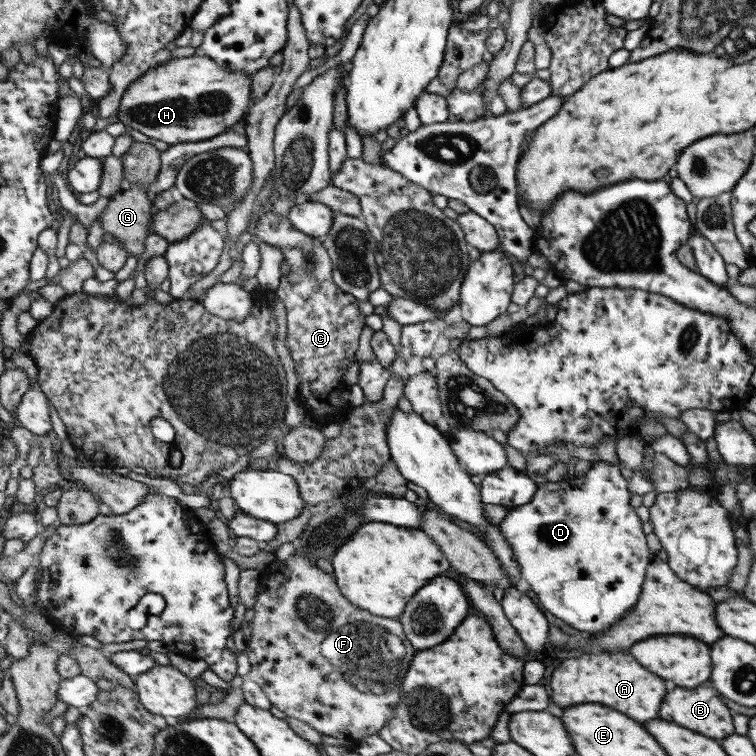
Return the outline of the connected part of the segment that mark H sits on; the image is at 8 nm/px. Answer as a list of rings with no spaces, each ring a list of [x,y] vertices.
[[[199,52],[170,59],[129,85],[116,121],[169,145],[211,140],[249,118],[251,108],[257,104],[253,101],[254,79],[246,72],[221,68],[211,56]]]

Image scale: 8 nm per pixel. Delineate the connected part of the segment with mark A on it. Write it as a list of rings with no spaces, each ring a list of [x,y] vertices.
[[[590,652],[570,655],[551,670],[552,709],[559,706],[557,712],[575,704],[597,702],[617,712],[625,712],[625,716],[633,716],[633,720],[645,722],[655,718],[665,694],[665,682],[659,676],[647,672],[630,654]]]

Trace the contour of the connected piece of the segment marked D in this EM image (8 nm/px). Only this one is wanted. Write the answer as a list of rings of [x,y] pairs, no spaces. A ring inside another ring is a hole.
[[[597,461],[590,465],[590,469],[584,475],[572,479],[567,478],[561,482],[547,481],[543,483],[538,487],[536,495],[529,504],[524,504],[520,507],[511,507],[503,522],[500,522],[500,529],[521,565],[522,578],[530,585],[530,590],[535,593],[541,605],[549,613],[569,624],[573,629],[587,632],[590,636],[595,636],[595,634],[599,636],[603,632],[609,632],[609,628],[613,628],[613,623],[616,623],[621,616],[627,614],[627,612],[631,612],[635,608],[635,605],[639,602],[641,590],[643,590],[644,576],[647,574],[647,568],[651,565],[651,560],[655,556],[645,546],[645,536],[641,532],[641,521],[637,518],[635,509],[631,508],[627,502],[629,502],[627,484],[621,478],[617,466],[611,466],[611,463],[606,461]]]

